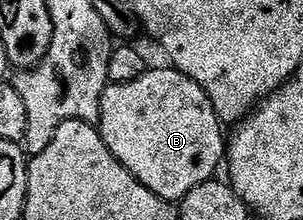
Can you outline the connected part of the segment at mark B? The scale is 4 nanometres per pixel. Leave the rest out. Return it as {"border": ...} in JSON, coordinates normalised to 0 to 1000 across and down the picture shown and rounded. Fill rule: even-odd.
{"border":[[[495,305],[459,355],[403,382],[356,377],[333,450],[333,541],[327,595],[353,682],[366,682],[396,745],[446,805],[485,864],[498,864],[531,909],[594,918],[644,845],[706,814],[719,795],[716,759],[733,759],[749,709],[749,618],[729,545],[690,459],[690,432],[670,414],[617,336],[584,309]]]}

